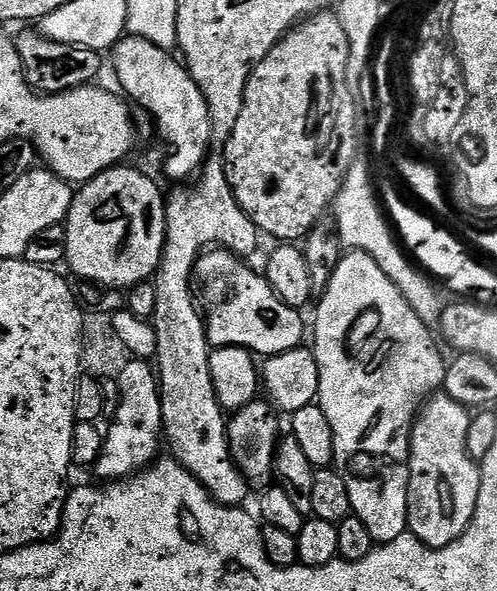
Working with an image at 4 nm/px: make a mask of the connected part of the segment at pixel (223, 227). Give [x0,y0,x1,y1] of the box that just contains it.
[152,159,260,507]

